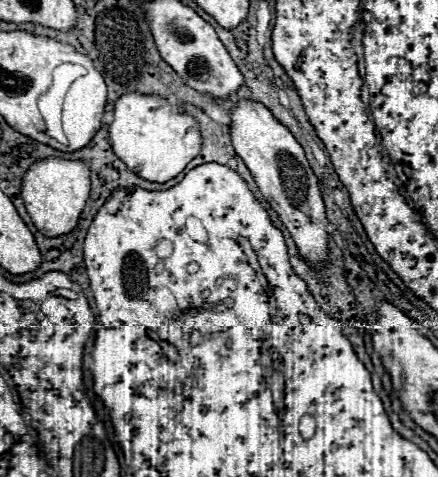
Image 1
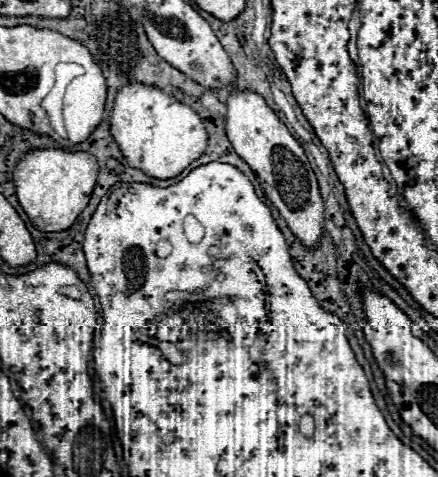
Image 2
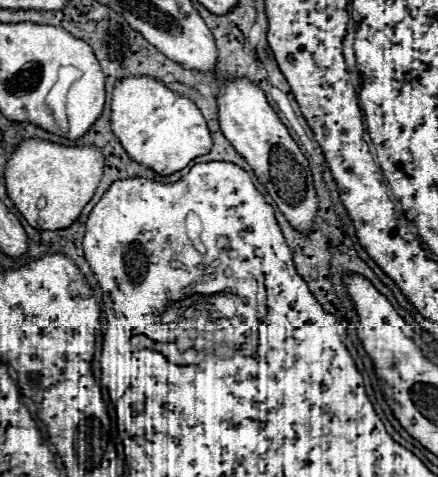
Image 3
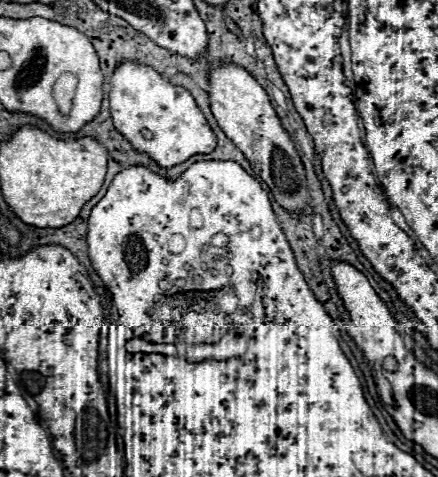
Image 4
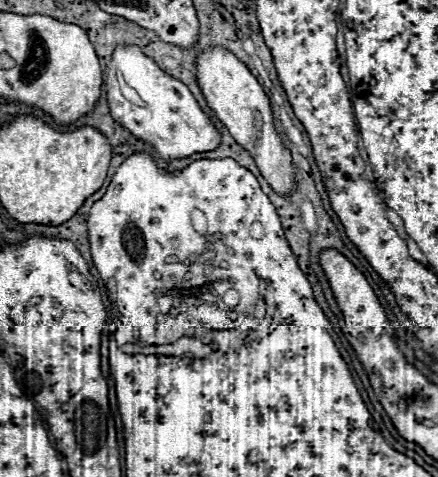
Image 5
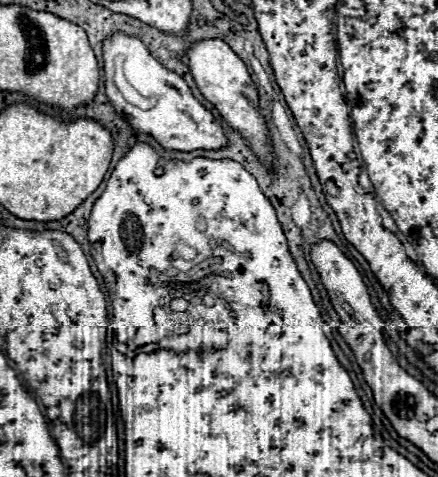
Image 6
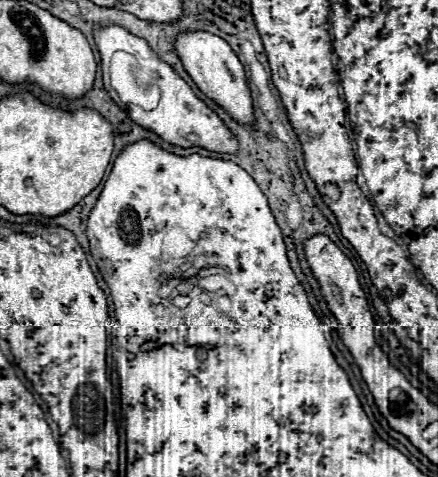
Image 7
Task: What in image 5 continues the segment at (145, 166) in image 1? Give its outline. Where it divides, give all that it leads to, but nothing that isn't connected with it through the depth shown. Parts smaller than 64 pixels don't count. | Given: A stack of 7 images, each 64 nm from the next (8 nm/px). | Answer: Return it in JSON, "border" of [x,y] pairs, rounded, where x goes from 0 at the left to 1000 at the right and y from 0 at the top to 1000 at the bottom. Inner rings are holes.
{"border":[[[311,96],[269,101],[256,113],[242,155],[247,155],[247,164],[242,164],[247,218],[251,218],[256,247],[274,264],[283,264],[311,294],[347,306],[352,319],[370,335],[384,340],[384,335],[429,331],[447,319],[479,319],[479,314],[498,310],[502,281],[498,281],[493,264],[479,256],[479,247],[461,235],[461,226],[443,210],[438,193],[411,168],[397,168],[393,159],[374,155],[352,134],[352,126],[342,126],[338,117],[329,117],[320,109],[320,101],[311,101]],[[269,151],[279,155],[283,172],[315,193],[315,201],[333,214],[333,222],[311,222],[279,201],[274,176],[269,176]]]}

